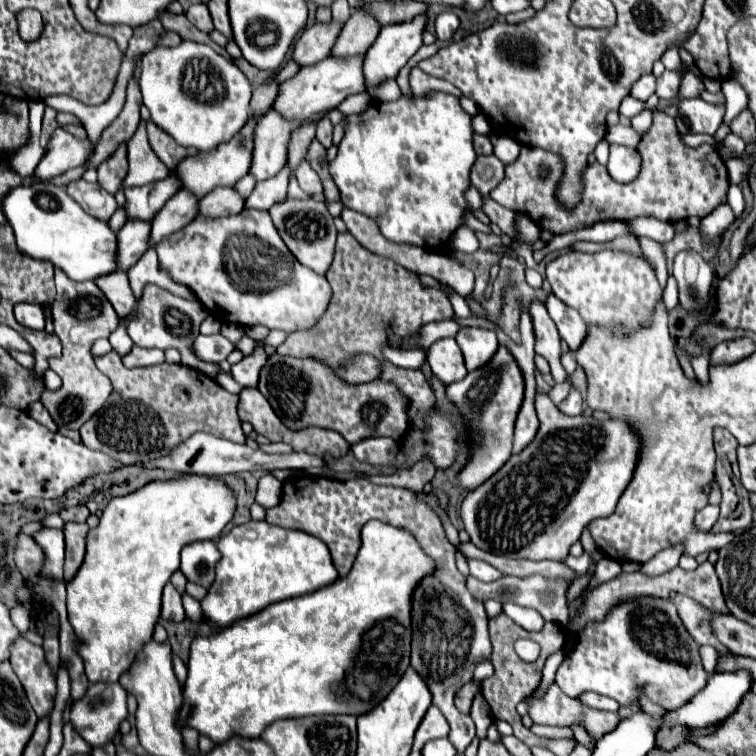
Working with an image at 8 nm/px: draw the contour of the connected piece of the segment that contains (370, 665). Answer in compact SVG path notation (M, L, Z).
M371 520L361 530L361 548L345 578L313 594L271 604L257 612L257 616L247 616L221 632L193 640L177 726L195 728L199 734L211 738L213 744L223 744L233 736L259 738L275 720L319 714L361 716L371 712L379 704L379 690L383 702L383 694L387 698L409 666L411 592L417 580L431 572L433 560L423 554L409 532Z

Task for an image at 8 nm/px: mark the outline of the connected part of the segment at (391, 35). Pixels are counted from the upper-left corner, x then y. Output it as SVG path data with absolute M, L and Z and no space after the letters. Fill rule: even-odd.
M415 16L411 22L405 24L393 24L393 26L385 26L377 40L373 42L373 46L369 46L369 50L363 56L363 76L365 76L365 86L367 88L377 88L379 84L383 84L385 80L395 80L399 70L409 62L409 58L419 50L419 46L423 44L421 40L421 32L425 28L425 16Z

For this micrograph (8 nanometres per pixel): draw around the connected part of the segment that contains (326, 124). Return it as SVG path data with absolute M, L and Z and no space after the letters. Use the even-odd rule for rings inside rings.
M325 116L323 120L319 120L319 124L317 124L317 136L315 136L325 148L329 148L331 146L331 138L333 138L333 124L331 124L331 120Z

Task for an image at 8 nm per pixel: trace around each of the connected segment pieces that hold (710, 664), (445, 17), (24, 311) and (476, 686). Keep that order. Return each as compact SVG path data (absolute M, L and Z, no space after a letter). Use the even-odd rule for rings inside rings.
M701 646L701 662L705 670L711 674L717 664L717 650L713 650L713 646Z
M439 14L435 18L435 34L441 42L449 40L457 28L459 28L459 18L455 14Z
M17 304L15 308L15 318L27 326L27 328L37 328L37 330L43 330L45 328L45 314L43 314L43 308L39 304ZM37 324L37 326L35 326ZM43 324L43 326L39 326Z
M469 682L469 684L465 684L465 686L457 692L457 696L455 696L455 704L457 704L457 708L459 708L461 712L469 714L473 696L475 696L479 690L481 690L481 684L479 684L479 682Z

